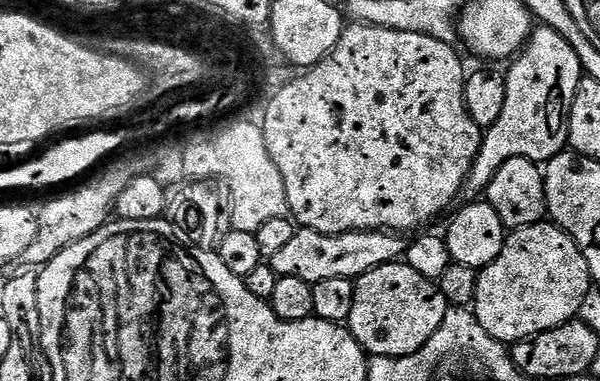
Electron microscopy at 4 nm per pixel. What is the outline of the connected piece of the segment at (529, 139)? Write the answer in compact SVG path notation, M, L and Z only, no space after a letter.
M541 24L529 35L525 49L512 59L511 65L505 74L507 100L503 112L484 131L477 159L465 178L463 194L469 200L480 199L488 191L495 172L507 160L526 158L544 164L569 146L569 113L583 77L575 49L558 32Z

